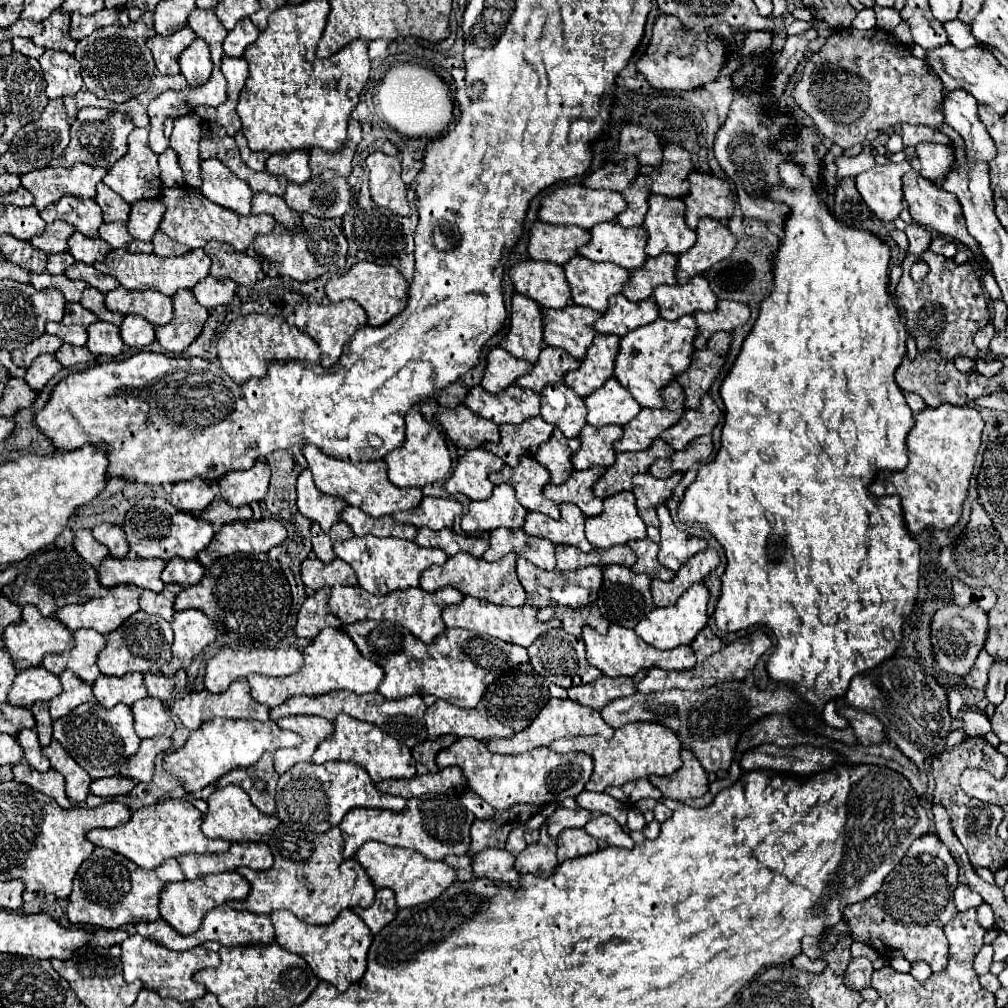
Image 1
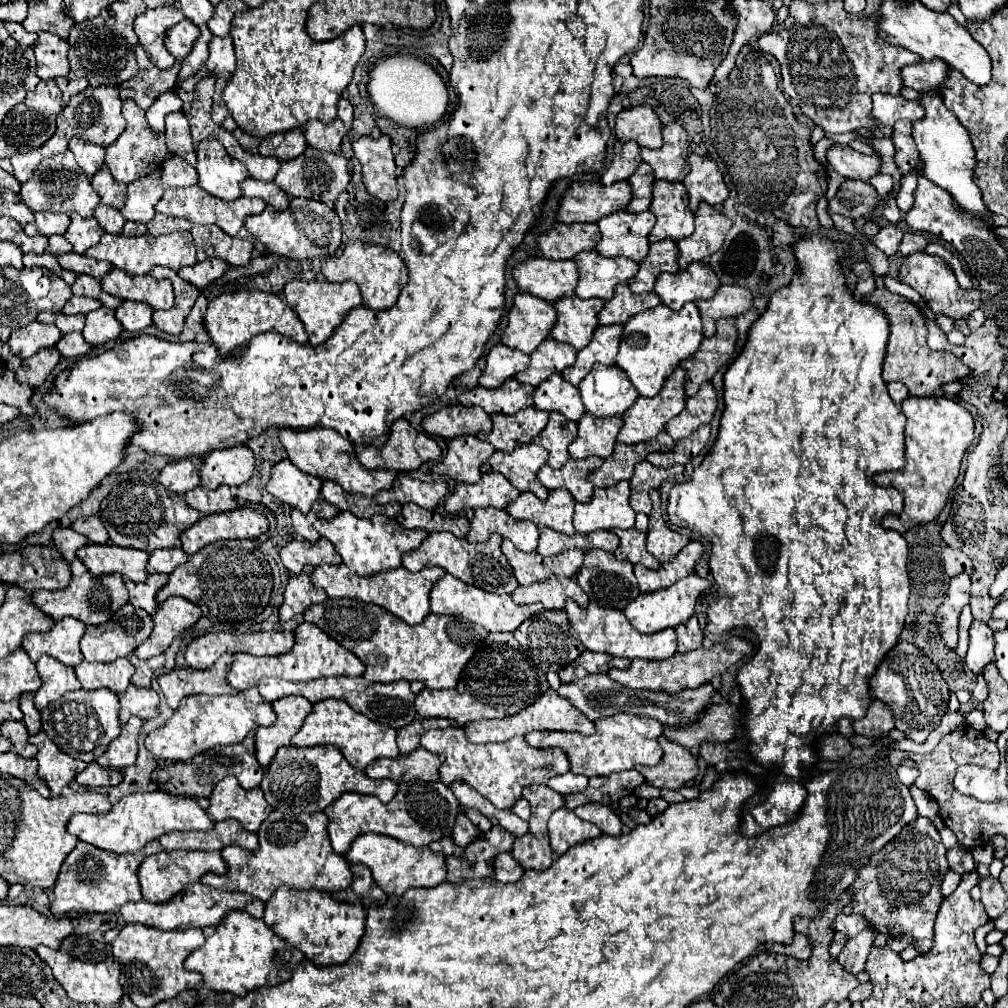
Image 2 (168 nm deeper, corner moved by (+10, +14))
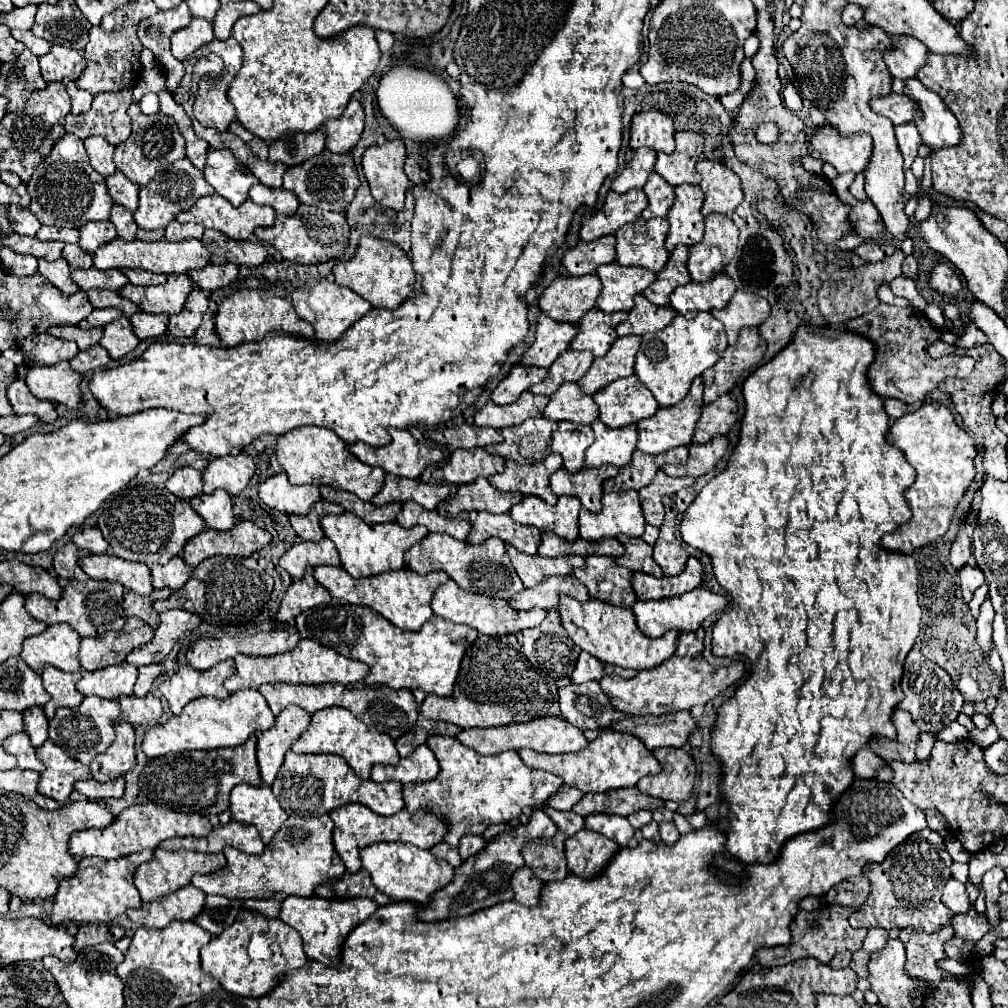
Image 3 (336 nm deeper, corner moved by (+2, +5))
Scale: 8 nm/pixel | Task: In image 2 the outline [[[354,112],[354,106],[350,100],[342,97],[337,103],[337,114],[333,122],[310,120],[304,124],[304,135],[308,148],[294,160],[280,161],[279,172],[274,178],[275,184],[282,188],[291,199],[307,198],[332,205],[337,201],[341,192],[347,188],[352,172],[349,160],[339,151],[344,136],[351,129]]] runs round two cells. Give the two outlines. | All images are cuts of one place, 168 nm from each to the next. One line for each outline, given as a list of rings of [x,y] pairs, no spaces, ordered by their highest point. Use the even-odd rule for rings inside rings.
[[[342,97],[337,103],[337,114],[333,122],[310,120],[304,124],[304,135],[308,146],[338,153],[344,136],[351,129],[354,112],[354,106],[350,100]]]
[[[308,146],[305,152],[294,160],[280,161],[279,172],[277,172],[274,182],[291,199],[307,198],[332,205],[349,185],[352,176],[349,165],[349,160],[340,152],[317,150],[317,148]]]

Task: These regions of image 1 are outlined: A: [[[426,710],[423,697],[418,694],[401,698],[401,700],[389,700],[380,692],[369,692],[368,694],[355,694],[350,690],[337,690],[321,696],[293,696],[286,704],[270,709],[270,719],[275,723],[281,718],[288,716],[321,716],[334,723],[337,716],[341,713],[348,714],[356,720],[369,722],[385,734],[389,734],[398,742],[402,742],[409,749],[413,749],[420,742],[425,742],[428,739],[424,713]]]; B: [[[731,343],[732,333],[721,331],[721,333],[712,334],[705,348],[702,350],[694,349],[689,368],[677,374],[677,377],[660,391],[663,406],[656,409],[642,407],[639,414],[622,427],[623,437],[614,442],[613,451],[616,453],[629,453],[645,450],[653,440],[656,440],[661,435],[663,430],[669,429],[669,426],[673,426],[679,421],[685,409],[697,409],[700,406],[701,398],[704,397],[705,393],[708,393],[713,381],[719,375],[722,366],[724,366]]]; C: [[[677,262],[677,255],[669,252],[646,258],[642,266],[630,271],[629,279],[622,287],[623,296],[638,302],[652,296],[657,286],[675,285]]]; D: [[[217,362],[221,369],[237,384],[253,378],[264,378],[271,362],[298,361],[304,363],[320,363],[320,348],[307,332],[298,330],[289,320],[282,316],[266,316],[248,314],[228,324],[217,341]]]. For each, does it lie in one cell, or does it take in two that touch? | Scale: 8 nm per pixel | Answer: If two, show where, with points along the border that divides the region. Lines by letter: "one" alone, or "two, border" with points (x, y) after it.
A: one
B: two, border (674, 380), (683, 390), (683, 405), (686, 408)
C: one
D: one

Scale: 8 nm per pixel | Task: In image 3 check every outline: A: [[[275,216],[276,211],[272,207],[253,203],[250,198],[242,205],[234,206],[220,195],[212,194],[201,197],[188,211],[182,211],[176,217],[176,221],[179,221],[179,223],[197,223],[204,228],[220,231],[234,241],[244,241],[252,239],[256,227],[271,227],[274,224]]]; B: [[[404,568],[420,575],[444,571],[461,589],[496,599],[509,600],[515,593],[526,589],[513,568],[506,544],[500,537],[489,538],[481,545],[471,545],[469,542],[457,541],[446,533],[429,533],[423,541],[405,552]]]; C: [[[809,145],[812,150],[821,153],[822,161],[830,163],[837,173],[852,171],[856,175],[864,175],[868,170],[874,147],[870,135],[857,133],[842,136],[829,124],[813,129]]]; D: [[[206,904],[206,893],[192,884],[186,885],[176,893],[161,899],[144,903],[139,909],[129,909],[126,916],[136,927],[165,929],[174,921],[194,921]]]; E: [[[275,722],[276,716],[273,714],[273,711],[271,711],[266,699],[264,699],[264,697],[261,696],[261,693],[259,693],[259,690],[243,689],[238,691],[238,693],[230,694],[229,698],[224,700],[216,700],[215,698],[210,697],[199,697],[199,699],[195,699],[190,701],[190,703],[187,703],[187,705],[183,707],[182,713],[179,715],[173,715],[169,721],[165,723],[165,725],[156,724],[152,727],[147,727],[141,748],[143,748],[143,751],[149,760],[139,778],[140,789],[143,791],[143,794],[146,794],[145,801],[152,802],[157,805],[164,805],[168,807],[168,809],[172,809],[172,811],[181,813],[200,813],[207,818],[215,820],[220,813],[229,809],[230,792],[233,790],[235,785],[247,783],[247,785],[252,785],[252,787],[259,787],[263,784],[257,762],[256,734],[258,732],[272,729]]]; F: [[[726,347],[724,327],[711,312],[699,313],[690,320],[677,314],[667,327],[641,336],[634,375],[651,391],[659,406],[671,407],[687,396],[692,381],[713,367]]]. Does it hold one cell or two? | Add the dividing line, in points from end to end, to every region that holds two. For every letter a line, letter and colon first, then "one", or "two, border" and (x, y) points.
A: one
B: one
C: one
D: one
E: two, border (255, 736), (236, 747), (195, 749), (149, 759)
F: one

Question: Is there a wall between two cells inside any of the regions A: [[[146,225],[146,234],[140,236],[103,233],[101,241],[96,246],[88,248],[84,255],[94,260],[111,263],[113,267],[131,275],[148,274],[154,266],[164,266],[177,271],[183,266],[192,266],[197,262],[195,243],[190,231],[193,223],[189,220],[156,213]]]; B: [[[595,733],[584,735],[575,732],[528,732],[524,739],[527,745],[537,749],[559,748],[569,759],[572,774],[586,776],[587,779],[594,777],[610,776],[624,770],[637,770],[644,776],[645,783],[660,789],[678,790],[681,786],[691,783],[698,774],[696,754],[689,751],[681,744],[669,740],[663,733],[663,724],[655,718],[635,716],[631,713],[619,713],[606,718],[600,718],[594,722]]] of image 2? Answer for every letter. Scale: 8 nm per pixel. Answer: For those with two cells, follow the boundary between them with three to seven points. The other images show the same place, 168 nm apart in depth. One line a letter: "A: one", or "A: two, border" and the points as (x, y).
A: two, border (189, 231), (176, 230), (157, 236), (149, 233), (146, 234)
B: two, border (662, 735), (657, 739), (662, 749), (657, 763), (650, 766), (638, 764), (634, 769)

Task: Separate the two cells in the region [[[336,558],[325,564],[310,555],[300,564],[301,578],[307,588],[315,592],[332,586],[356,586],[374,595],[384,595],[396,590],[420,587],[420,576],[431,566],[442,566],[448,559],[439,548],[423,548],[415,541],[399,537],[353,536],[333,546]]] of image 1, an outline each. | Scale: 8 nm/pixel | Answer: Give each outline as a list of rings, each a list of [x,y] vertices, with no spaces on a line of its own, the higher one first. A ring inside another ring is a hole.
[[[353,536],[333,546],[336,558],[353,568],[358,586],[374,595],[384,595],[396,590],[420,587],[420,576],[431,566],[442,566],[448,559],[439,548],[423,548],[415,541],[399,537]]]
[[[311,554],[301,562],[300,570],[305,586],[315,592],[326,587],[331,589],[332,586],[358,585],[353,568],[340,558],[335,558],[333,562],[325,564]]]

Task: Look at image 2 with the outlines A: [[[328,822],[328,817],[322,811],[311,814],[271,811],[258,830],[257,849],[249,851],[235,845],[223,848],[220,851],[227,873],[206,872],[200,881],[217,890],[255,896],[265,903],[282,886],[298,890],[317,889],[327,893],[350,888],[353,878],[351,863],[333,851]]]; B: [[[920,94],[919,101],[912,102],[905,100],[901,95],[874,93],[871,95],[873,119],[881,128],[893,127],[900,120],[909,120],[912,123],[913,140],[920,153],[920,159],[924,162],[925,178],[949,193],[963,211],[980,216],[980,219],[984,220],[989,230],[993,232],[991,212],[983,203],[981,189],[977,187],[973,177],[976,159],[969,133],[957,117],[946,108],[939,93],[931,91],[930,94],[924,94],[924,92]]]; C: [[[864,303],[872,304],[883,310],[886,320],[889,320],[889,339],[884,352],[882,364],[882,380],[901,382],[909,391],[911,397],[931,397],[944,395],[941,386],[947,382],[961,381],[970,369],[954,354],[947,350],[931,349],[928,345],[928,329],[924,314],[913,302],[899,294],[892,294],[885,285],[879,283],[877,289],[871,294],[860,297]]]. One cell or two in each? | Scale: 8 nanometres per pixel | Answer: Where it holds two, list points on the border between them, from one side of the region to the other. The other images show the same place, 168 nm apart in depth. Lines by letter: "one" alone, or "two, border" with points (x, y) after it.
A: one
B: two, border (918, 101), (924, 110), (924, 114), (920, 119), (912, 123)
C: one

